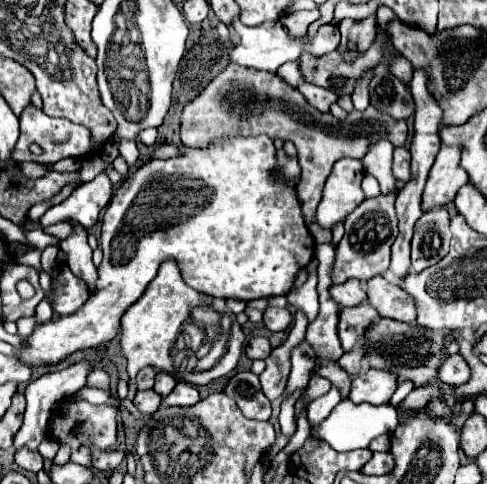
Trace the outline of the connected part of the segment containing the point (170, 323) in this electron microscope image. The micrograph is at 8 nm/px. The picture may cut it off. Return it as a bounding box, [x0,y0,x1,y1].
[121,259,237,385]

